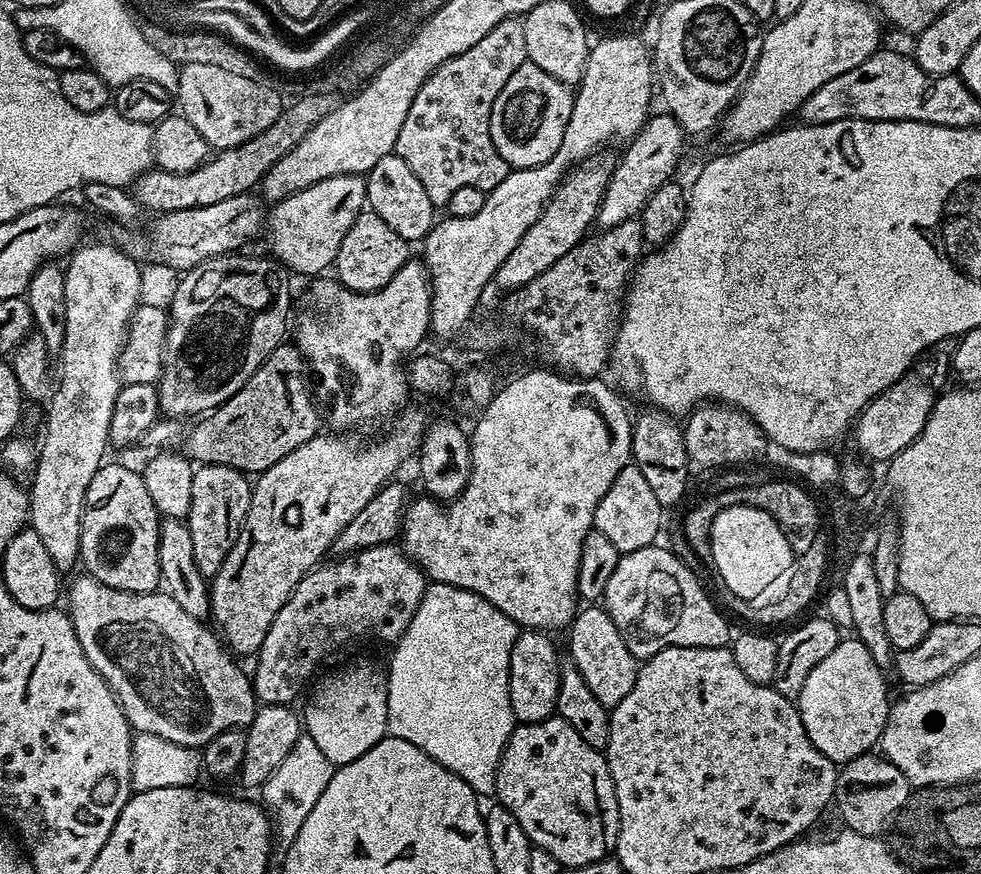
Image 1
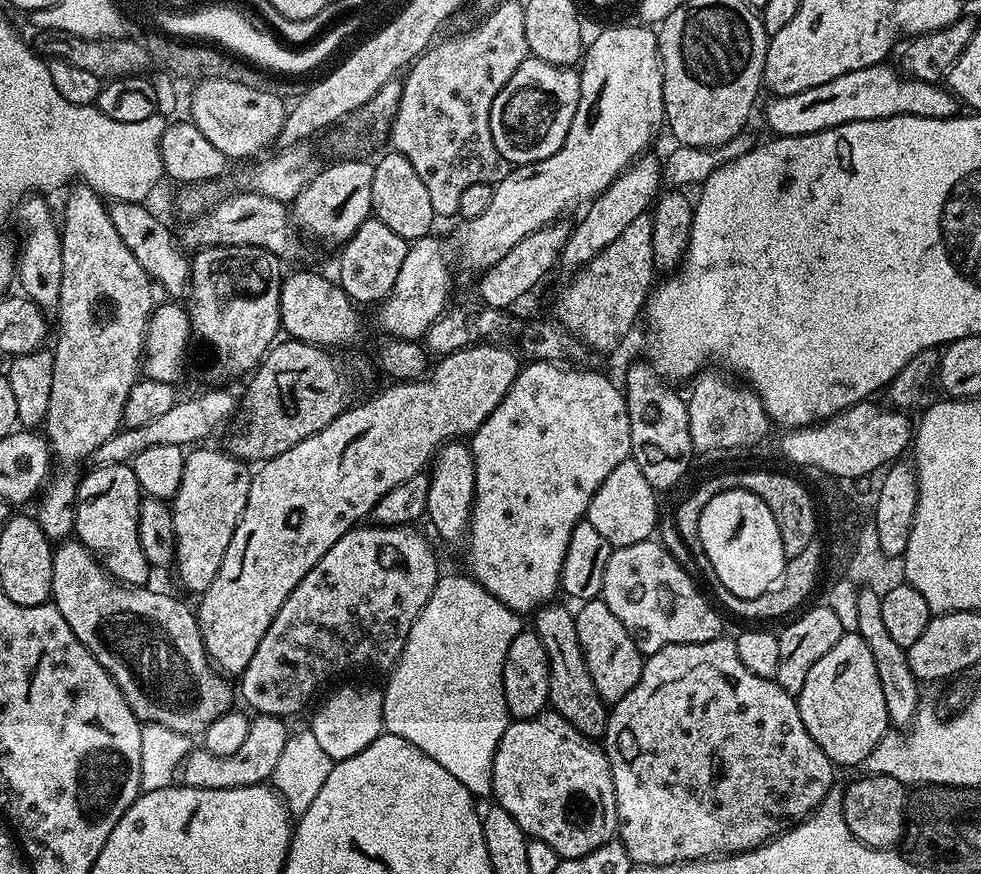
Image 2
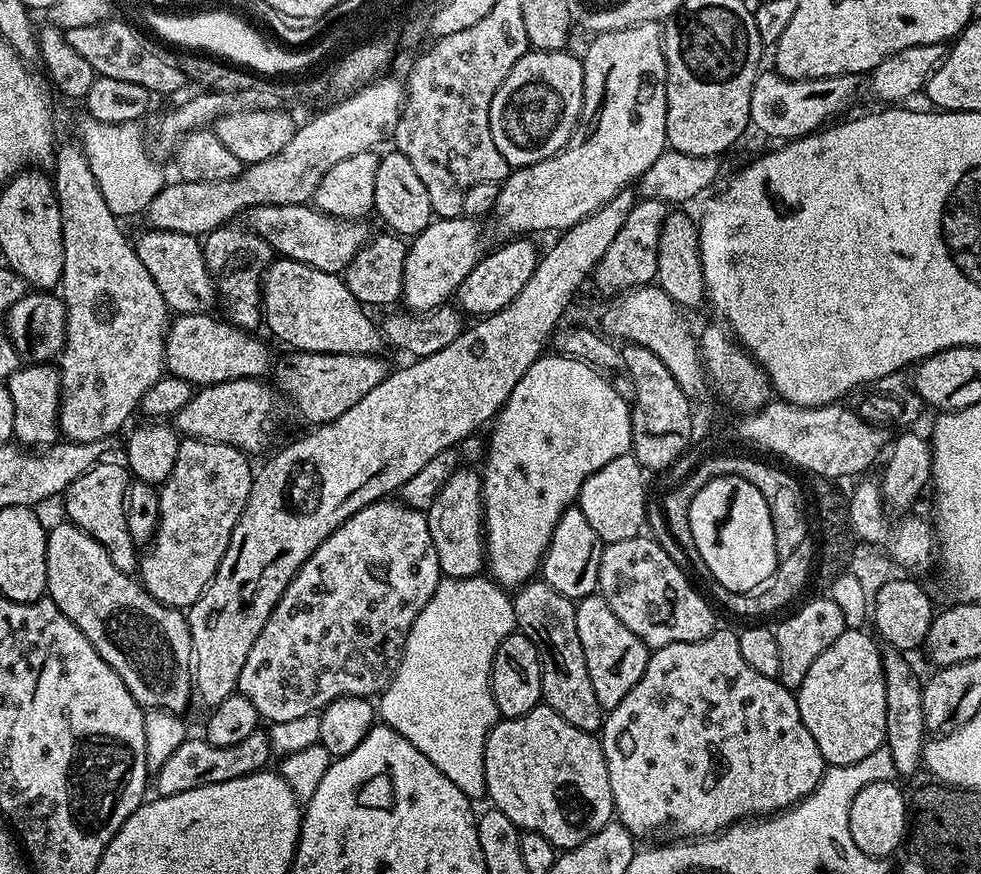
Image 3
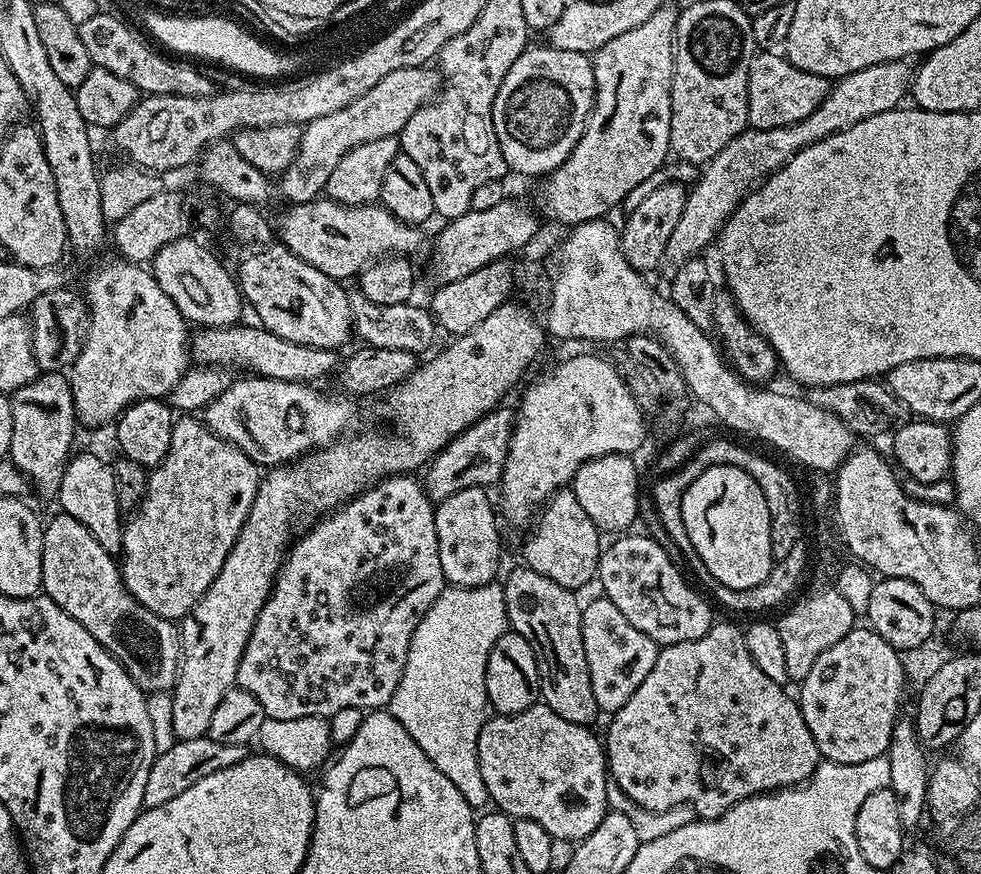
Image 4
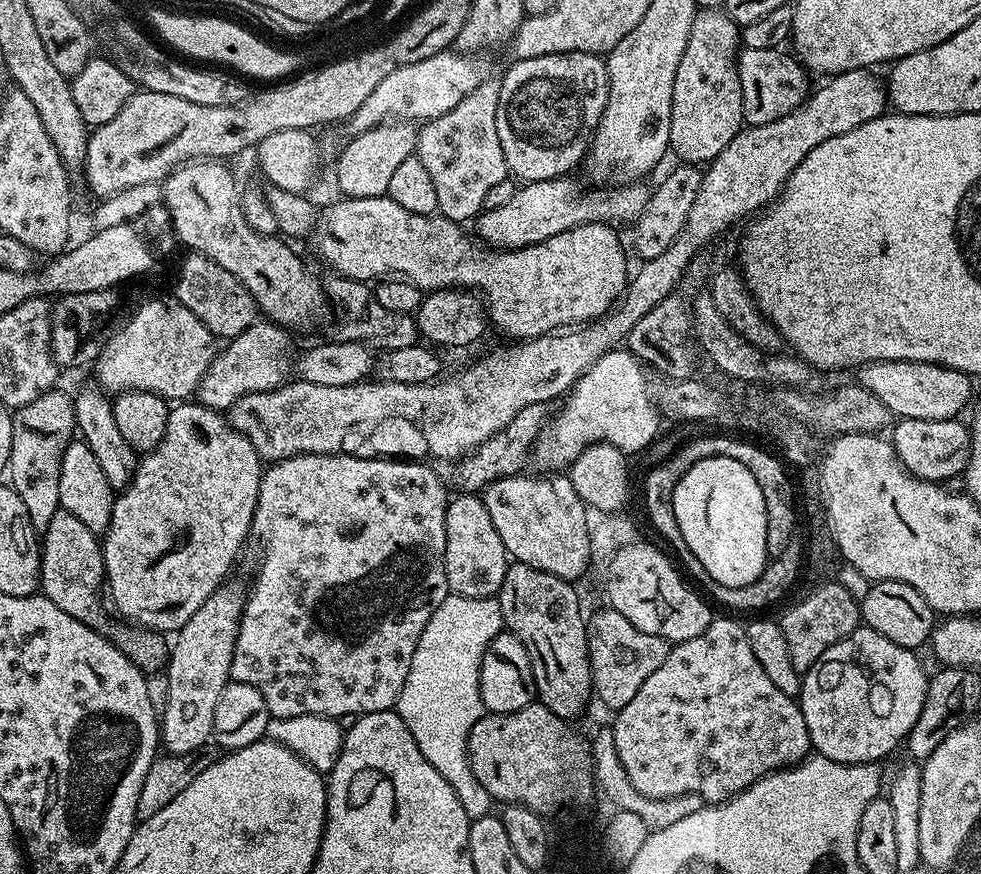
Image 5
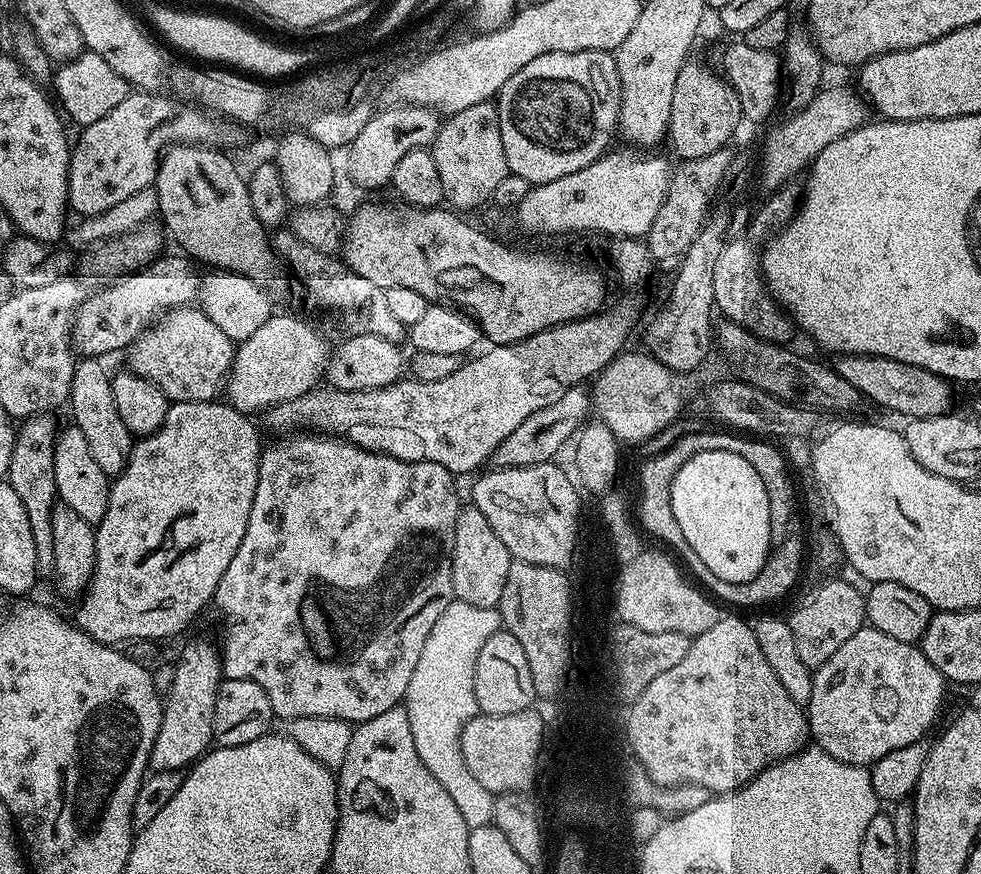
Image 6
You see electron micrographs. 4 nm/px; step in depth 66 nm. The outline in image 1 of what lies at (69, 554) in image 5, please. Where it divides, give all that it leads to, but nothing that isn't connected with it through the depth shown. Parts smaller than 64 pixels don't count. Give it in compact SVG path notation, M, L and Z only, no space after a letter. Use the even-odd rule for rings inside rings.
M87 574L79 575L73 575L71 577L71 579L73 578L72 585L69 588L67 585L66 588L66 600L68 596L66 611L69 618L72 619L74 634L78 634L78 642L82 646L90 666L94 666L94 670L98 670L98 674L107 682L108 689L115 694L116 701L120 703L120 708L124 711L124 716L136 732L158 734L162 738L166 738L166 742L178 742L178 746L203 749L204 745L209 744L213 738L226 730L231 728L247 729L248 725L252 723L258 707L256 692L252 688L249 673L247 671L244 673L235 664L237 661L230 655L229 649L222 643L221 637L211 627L208 629L204 620L199 620L190 614L186 614L186 610L182 610L182 606L178 606L178 602L174 602L174 598L170 598L167 592L163 590L155 592L119 592L108 586L102 586L92 576Z

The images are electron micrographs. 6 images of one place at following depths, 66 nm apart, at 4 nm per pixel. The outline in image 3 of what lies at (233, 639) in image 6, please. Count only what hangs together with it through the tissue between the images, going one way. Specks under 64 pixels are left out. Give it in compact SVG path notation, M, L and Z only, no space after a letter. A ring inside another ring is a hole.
M385 498L358 510L358 514L354 514L345 524L338 526L338 530L334 530L334 534L330 534L330 538L326 538L326 542L322 542L322 546L318 546L318 550L314 550L314 554L310 554L310 558L300 567L298 574L290 582L290 586L286 586L282 598L274 606L266 626L262 630L262 634L258 634L258 642L254 642L254 650L250 650L250 654L246 658L246 666L242 666L238 685L239 695L250 698L250 702L254 702L254 710L258 710L258 714L272 724L293 721L294 718L305 717L312 713L319 714L339 696L379 697L390 686L404 657L406 638L410 634L422 606L426 606L426 602L430 602L441 579L438 550L434 550L434 542L430 538L428 517L425 513L416 508L407 508L396 498Z

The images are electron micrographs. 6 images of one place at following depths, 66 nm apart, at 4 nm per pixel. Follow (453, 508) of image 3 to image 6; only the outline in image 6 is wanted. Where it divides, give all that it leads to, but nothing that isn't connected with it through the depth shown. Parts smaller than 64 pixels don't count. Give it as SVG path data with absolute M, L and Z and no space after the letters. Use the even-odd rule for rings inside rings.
M475 506L461 507L454 522L454 538L451 546L453 597L462 602L470 602L474 606L496 608L502 598L502 586L506 584L506 574L510 570L514 558L510 554L510 550L506 550L502 538L498 538L498 534L494 534L494 526L490 526L490 522L486 522L486 514L482 514L482 510L478 510Z

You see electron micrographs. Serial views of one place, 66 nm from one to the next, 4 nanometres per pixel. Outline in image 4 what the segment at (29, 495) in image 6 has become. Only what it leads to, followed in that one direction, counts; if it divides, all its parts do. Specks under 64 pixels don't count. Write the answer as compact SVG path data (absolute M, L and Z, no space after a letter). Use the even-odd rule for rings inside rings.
M40 372L29 384L11 393L10 399L12 433L8 456L42 495L55 497L60 490L64 465L70 458L68 447L78 429L69 377L64 372Z

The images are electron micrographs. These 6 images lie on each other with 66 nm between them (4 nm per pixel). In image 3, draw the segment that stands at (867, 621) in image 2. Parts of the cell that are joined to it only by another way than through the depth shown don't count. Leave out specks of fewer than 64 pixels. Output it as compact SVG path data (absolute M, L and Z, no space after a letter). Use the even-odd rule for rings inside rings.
M885 647L882 652L882 668L886 682L886 734L884 744L894 758L894 766L902 777L912 776L921 771L926 743L924 727L924 711L922 710L922 694L924 684L916 677L912 664L905 653L896 648Z

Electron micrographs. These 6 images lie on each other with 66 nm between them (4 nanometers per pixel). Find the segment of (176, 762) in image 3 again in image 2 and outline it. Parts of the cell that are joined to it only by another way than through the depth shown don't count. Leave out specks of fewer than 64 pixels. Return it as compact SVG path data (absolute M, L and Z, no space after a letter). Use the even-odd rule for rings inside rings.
M253 715L250 719L250 734L246 734L246 742L234 754L229 756L215 756L204 747L193 747L192 753L182 762L178 773L178 780L186 788L213 788L214 790L226 790L238 786L254 786L271 781L275 774L275 766L278 758L285 749L290 735L285 721L279 716Z

